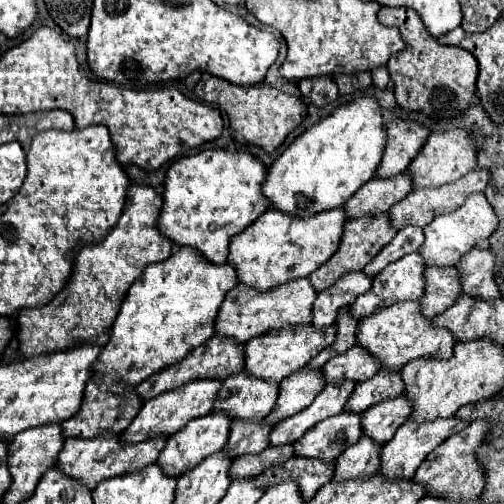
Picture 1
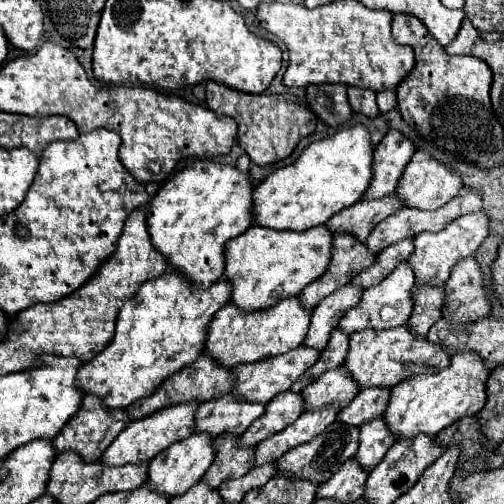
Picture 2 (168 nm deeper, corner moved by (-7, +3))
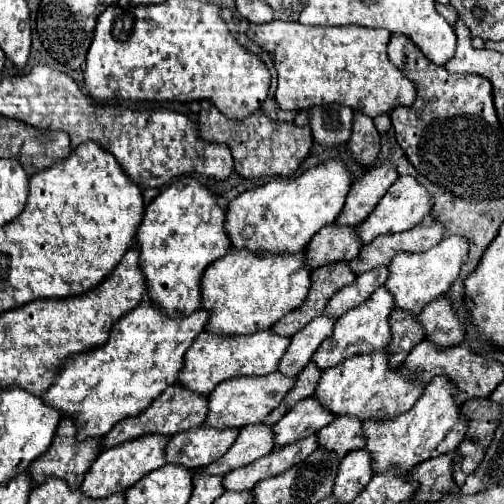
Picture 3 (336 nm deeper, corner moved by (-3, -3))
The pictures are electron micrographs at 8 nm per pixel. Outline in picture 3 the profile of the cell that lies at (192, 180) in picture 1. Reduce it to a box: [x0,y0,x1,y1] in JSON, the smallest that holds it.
[136,175,232,315]

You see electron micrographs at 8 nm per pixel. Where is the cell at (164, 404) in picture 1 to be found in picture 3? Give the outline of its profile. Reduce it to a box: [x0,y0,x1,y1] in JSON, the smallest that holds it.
[80,435,170,497]

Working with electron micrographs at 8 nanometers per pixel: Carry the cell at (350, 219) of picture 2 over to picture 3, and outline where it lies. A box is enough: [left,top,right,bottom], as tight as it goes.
[306,223,362,267]

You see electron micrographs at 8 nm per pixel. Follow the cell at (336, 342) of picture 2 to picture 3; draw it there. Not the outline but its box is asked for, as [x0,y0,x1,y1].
[284,361,322,409]

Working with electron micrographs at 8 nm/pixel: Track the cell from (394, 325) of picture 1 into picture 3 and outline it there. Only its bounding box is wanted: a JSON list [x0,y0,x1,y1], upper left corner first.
[314,349,426,421]

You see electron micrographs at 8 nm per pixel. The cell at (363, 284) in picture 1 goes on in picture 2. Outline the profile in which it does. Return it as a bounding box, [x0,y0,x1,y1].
[302,285,362,349]

